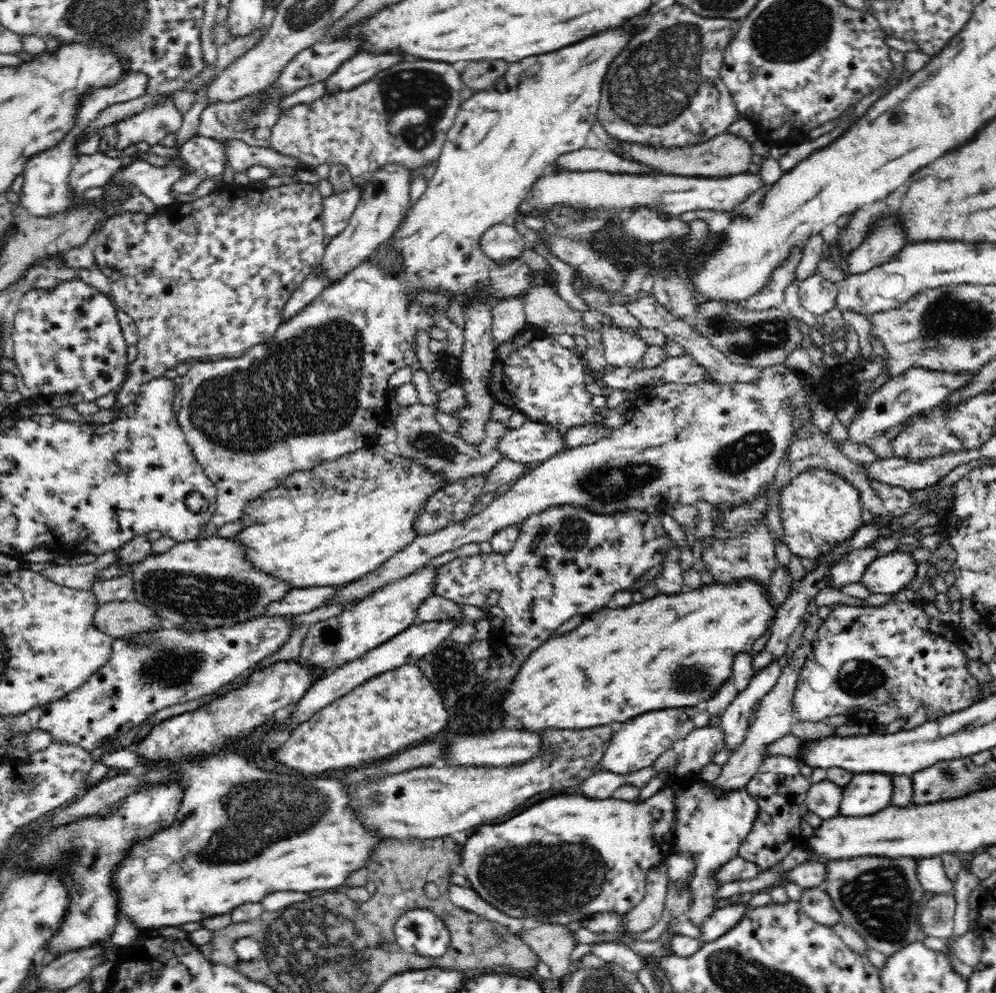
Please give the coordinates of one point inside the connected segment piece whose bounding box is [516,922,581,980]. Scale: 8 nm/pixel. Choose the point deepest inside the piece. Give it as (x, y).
(553, 943)

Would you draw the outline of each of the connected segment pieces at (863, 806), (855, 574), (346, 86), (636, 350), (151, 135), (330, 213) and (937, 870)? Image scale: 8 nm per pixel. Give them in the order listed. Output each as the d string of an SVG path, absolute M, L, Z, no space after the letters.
M860 773L843 788L840 812L844 816L870 816L890 806L894 792L889 773Z
M874 547L849 552L831 567L830 588L840 591L841 587L861 582L868 565L878 556Z
M398 52L356 53L352 58L343 62L342 66L326 79L326 93L334 95L338 92L352 91L352 88L357 88L362 82L370 80L376 72L386 70L395 64L404 62L404 60L406 58Z
M598 322L594 330L602 335L603 355L608 364L614 367L628 367L631 369L644 369L642 358L648 348L648 344L638 335L622 331L612 326L612 322L605 324Z
M172 98L160 104L142 109L117 124L116 150L122 150L136 142L158 145L166 134L174 134L182 124L184 113L174 105Z
M353 185L344 192L324 198L322 223L326 237L333 239L344 232L360 200L360 192L361 187Z
M940 857L917 859L917 877L925 891L955 896L954 880L947 877Z

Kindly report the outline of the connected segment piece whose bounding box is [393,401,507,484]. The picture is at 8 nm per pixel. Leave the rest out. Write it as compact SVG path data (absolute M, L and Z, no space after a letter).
M420 401L406 407L399 407L398 416L393 422L397 430L396 445L406 459L418 460L426 465L432 473L438 473L451 484L470 476L489 473L496 464L500 464L504 455L498 451L498 444L507 431L502 423L491 420L487 424L487 436L480 446L473 446L461 440L454 433L444 431L436 421L435 414L438 410L422 404Z

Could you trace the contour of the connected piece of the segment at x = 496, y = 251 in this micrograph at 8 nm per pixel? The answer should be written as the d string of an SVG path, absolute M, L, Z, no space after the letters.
M509 221L495 225L480 237L482 250L496 261L520 258L522 251L528 248L525 238Z

